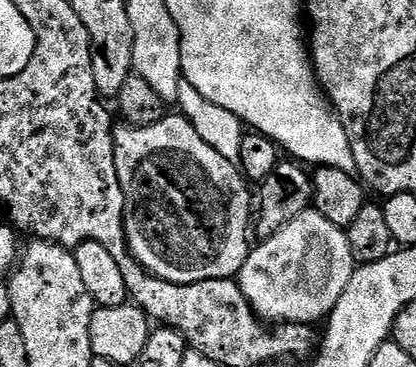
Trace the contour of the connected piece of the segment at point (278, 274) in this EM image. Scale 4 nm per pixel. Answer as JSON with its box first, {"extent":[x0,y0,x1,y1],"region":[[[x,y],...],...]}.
{"extent":[239,208,354,324],"region":[[[310,208],[295,216],[291,224],[279,228],[275,236],[258,241],[250,249],[239,285],[253,311],[266,323],[317,324],[328,319],[335,304],[339,304],[339,296],[343,296],[354,269],[348,233]]]}

